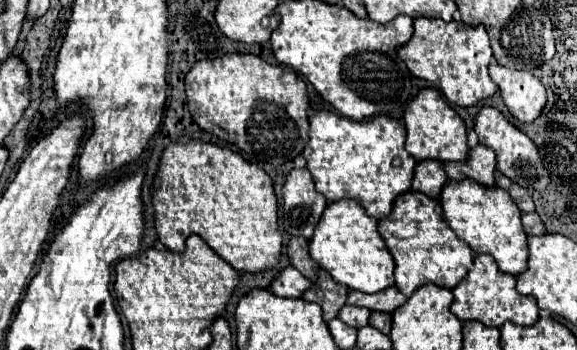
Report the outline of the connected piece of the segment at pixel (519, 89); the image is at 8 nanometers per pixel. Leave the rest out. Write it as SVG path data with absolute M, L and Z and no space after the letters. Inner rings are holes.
M490 65L490 77L498 85L504 105L520 123L534 121L546 105L546 89L538 77L528 71Z

